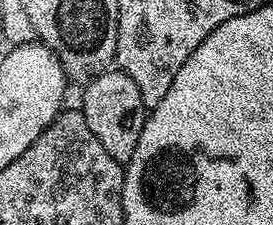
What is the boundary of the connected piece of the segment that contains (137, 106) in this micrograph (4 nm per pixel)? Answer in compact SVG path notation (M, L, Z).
M117 69L106 71L85 84L80 110L84 121L88 121L88 129L96 133L96 141L104 145L108 157L112 157L123 165L130 162L136 149L136 141L140 141L140 129L144 129L144 121L148 109L140 97L140 89L136 81L128 77L128 73Z

